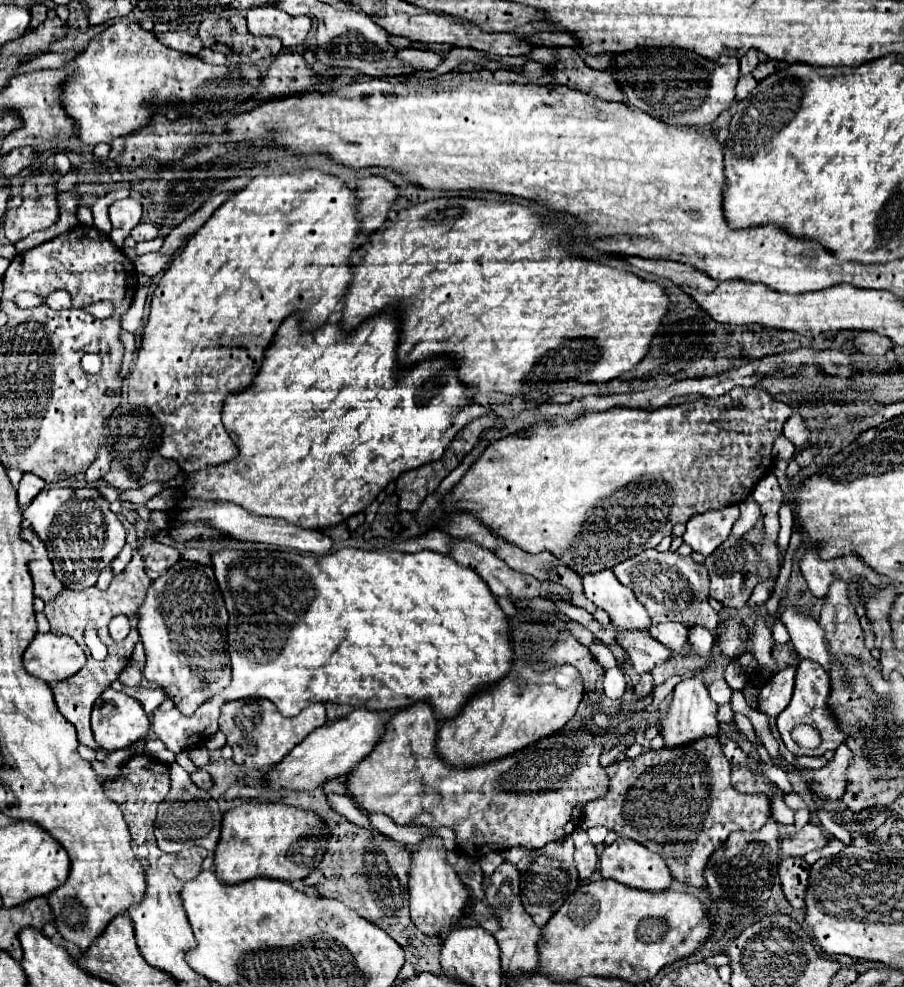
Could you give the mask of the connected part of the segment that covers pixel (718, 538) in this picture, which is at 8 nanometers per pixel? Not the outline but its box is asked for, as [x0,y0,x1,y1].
[683,506,739,556]

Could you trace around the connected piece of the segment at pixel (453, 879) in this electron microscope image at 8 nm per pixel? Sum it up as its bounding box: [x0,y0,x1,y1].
[409,836,469,936]

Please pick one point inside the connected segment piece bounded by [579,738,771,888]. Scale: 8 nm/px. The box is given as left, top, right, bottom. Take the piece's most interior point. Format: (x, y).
(679, 803)

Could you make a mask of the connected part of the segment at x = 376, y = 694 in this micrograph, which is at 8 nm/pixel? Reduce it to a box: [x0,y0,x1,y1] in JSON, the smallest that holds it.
[153,548,515,752]

